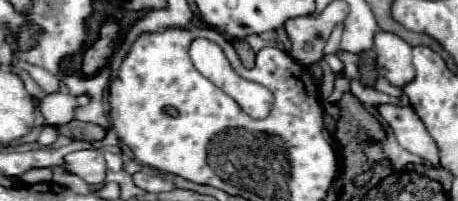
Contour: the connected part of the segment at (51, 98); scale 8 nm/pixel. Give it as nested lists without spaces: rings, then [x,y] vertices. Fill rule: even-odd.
[[[46,94],[44,98],[40,98],[40,112],[44,116],[44,124],[54,124],[54,126],[62,126],[70,122],[70,116],[74,114],[76,106],[88,104],[90,98],[84,96],[70,96],[70,94]]]

